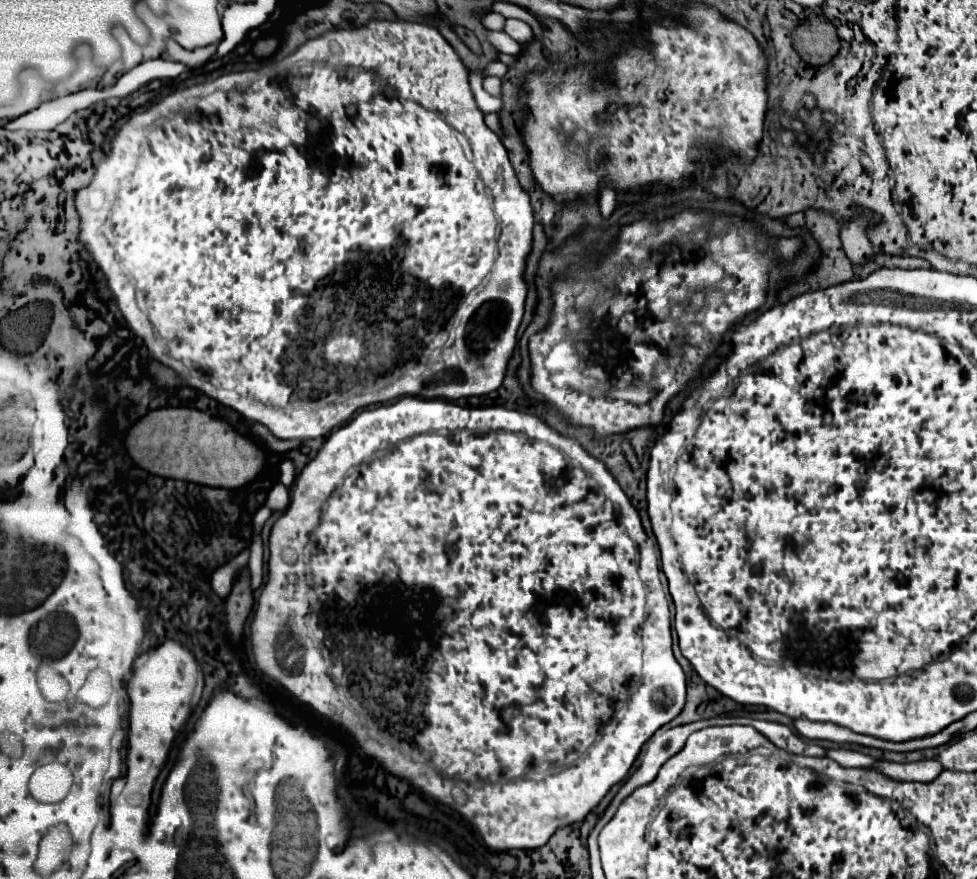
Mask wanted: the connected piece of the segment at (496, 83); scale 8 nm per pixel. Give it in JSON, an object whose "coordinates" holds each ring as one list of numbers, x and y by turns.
{"coordinates":[[488,76,483,80,483,88,489,92,489,94,502,97,502,82,501,79,495,76]]}

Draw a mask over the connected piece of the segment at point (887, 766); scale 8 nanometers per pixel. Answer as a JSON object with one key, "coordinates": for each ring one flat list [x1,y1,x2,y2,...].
{"coordinates":[[881,760,873,764,871,770,897,782,933,782,941,774,943,766,939,760,921,760,913,764,895,764]]}

